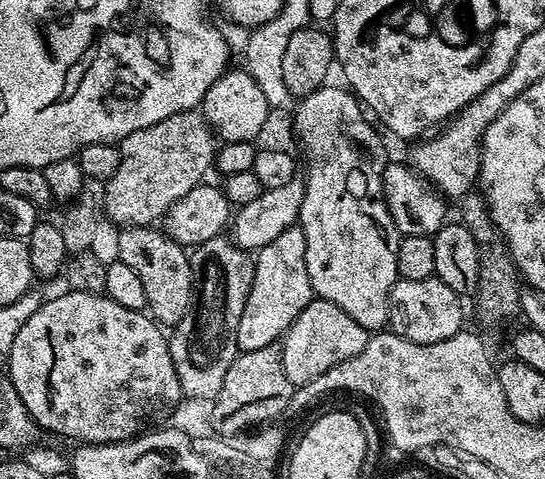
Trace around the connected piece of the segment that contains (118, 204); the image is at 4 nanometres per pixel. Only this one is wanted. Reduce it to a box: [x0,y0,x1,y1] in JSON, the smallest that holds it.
[103,111,217,227]

